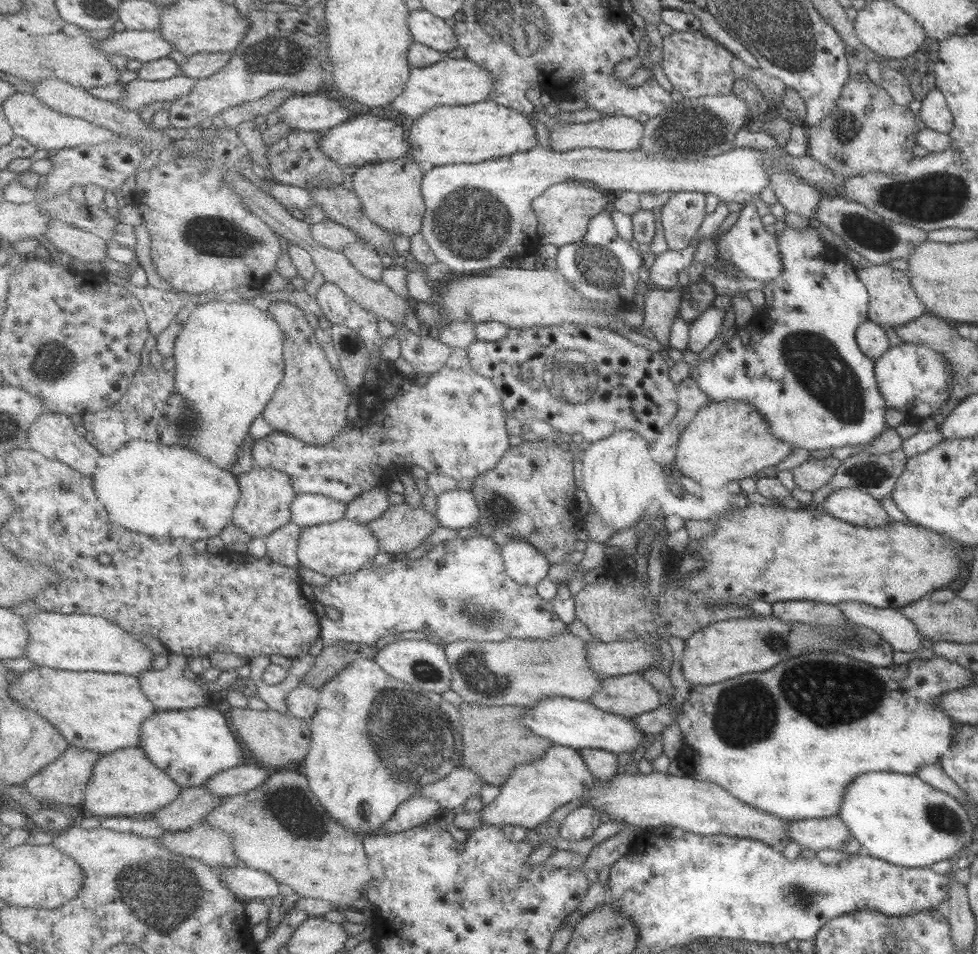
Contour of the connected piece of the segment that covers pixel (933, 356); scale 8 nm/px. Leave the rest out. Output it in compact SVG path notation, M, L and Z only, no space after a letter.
M909 343L890 346L873 360L873 364L877 388L885 401L884 417L889 428L931 417L950 395L948 378L952 370L942 355L929 346Z

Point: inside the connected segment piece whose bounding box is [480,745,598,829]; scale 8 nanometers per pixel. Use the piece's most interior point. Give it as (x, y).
(534, 791)

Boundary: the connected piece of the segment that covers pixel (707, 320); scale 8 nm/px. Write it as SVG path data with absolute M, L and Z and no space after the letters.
M709 307L698 318L688 323L688 340L686 348L699 353L715 336L717 336L725 316L724 309Z

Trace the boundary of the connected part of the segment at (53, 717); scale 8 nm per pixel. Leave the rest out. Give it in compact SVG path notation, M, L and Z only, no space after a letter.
M35 667L15 679L9 691L16 702L61 730L70 746L103 754L137 747L142 738L143 722L159 712L143 692L137 675Z

